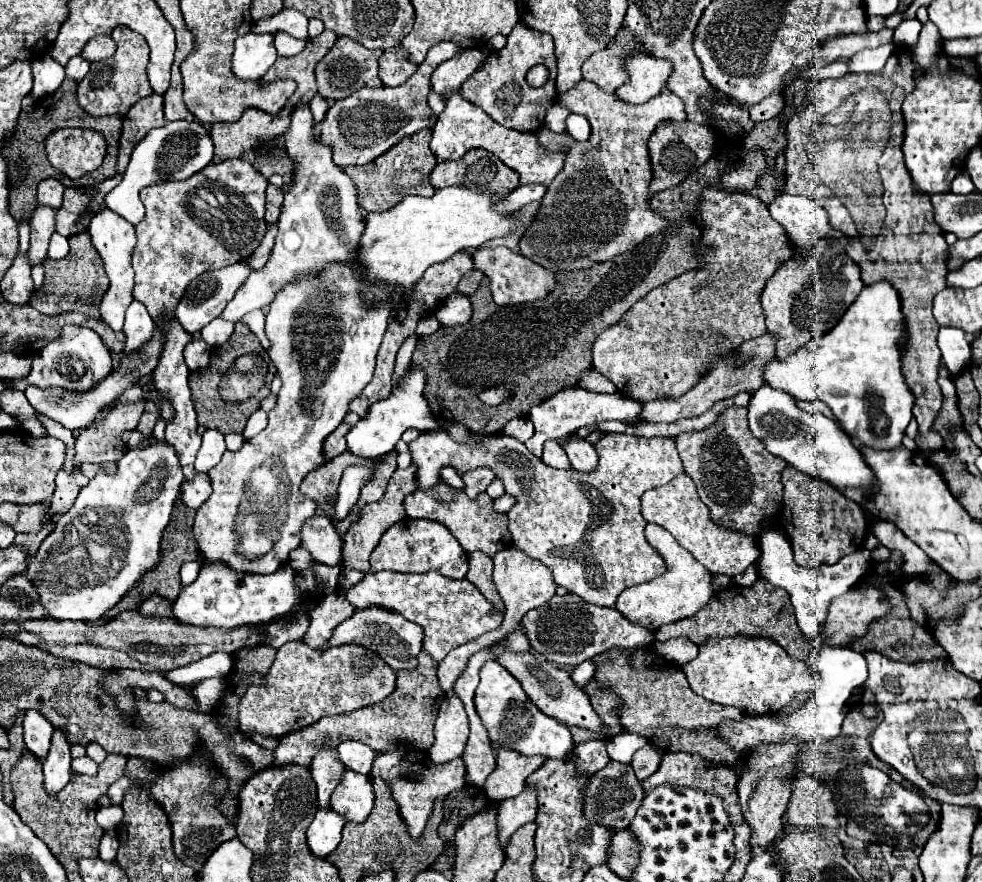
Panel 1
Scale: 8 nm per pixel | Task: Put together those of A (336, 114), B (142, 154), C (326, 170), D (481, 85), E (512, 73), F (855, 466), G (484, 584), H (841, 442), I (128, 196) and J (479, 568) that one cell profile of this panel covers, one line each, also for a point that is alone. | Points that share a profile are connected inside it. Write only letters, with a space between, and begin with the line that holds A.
A
B I
C
D E
F H
G J

